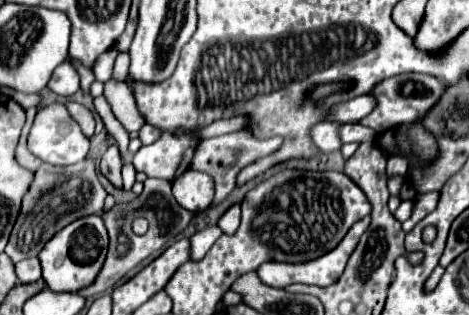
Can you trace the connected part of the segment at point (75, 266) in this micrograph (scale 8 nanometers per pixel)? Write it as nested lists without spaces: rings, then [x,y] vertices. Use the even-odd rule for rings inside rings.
[[[100,215],[80,217],[78,221],[72,221],[70,225],[60,229],[40,251],[38,259],[40,259],[40,265],[42,265],[42,279],[46,281],[46,285],[52,291],[78,291],[78,289],[90,285],[96,279],[96,273],[102,269],[102,263],[106,259],[106,251],[108,251],[108,233],[106,233],[102,217]]]

